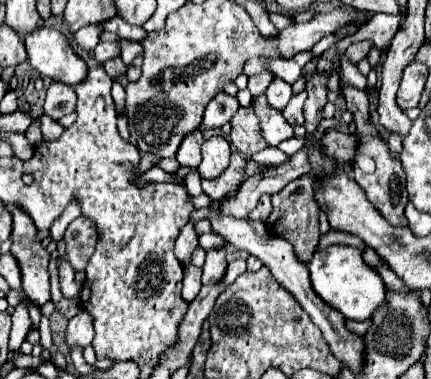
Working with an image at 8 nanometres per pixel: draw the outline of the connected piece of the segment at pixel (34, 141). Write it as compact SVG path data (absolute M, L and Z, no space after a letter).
M34 118L34 122L30 124L30 128L26 130L26 138L32 146L38 146L42 142L42 132L40 132L40 120Z

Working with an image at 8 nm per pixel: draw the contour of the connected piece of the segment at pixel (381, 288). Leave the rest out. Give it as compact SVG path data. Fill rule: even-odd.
M328 246L318 250L308 264L310 282L316 294L330 304L332 308L340 310L348 320L368 320L382 304L386 304L386 286L376 268L364 262L364 256L358 248L352 246Z

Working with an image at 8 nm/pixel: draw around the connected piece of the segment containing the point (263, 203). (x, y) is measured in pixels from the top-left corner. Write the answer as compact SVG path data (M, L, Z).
M262 196L260 202L258 202L258 206L254 208L254 212L250 214L250 220L266 222L268 216L270 216L270 208L272 208L272 204L270 204L270 196Z

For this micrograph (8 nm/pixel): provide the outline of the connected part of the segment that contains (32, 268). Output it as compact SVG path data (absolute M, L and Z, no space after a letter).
M8 206L14 228L12 228L12 254L20 262L22 270L22 288L32 302L44 306L50 300L50 282L48 282L48 252L36 238L34 222L18 208Z

